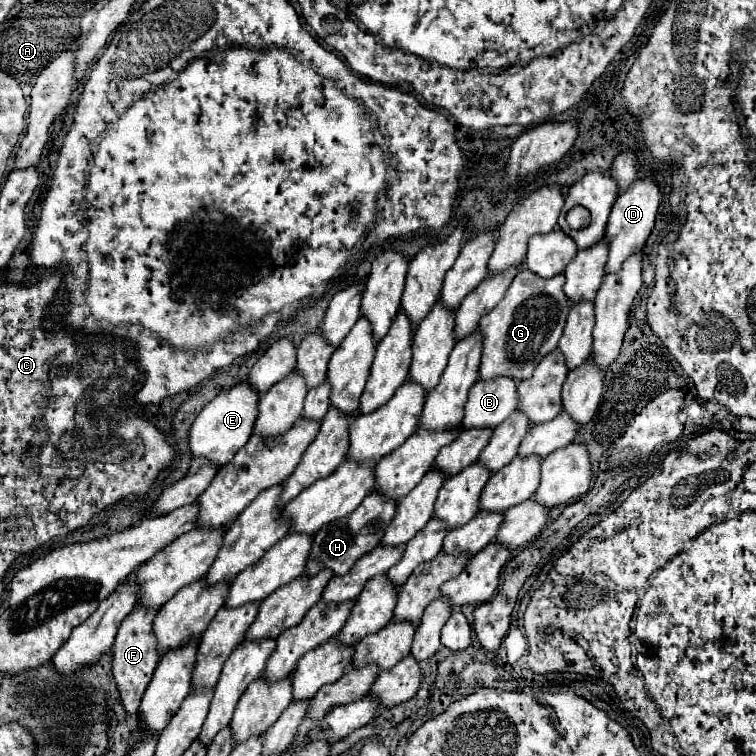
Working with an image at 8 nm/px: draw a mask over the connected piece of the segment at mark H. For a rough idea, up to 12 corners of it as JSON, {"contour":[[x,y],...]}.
{"contour":[[369,493],[313,537],[305,575],[347,575],[377,547],[395,501]]}

